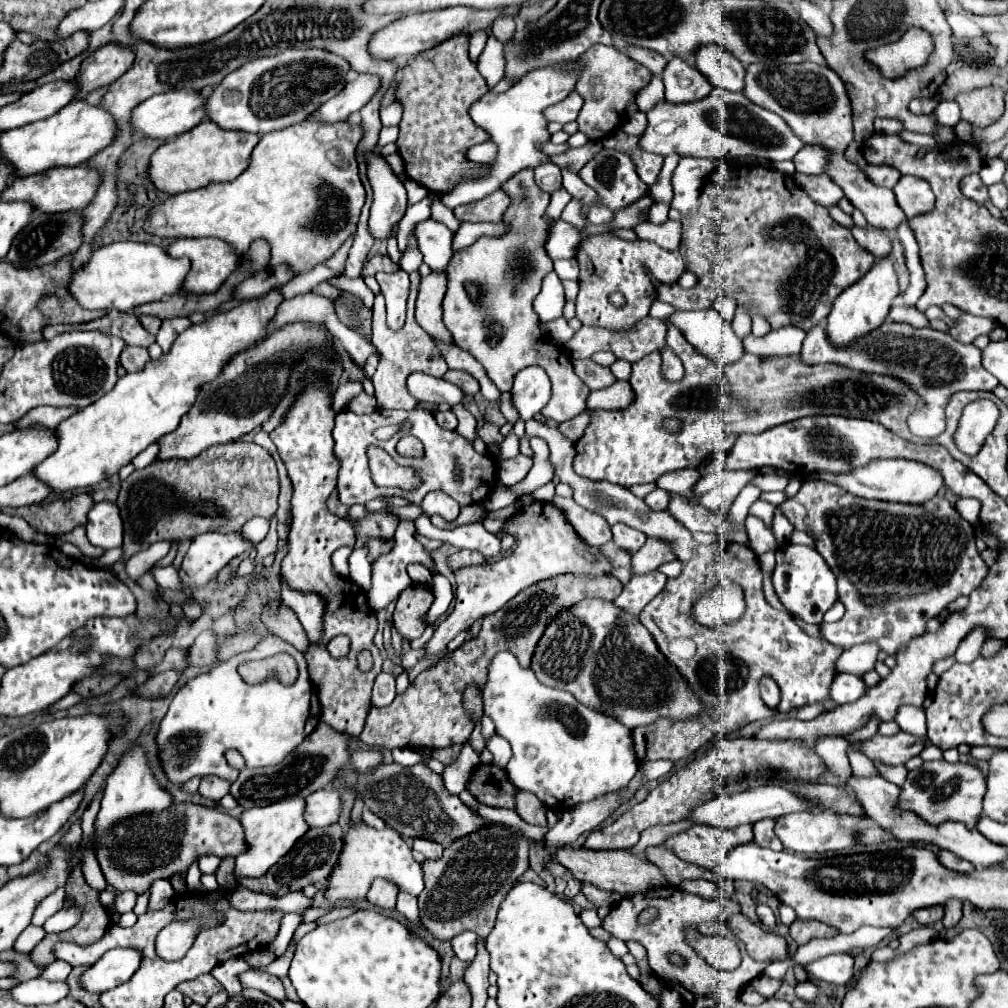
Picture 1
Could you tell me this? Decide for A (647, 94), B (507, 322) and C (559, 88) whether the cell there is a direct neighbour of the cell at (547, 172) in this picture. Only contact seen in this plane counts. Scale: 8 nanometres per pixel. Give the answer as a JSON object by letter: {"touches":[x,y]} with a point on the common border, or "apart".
{"A":"apart","B":{"touches":[539,185]},"C":{"touches":[539,163]}}

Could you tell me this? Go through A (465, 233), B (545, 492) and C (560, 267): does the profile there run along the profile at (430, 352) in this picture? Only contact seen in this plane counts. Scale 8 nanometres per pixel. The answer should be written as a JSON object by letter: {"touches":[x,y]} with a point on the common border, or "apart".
{"A":"apart","B":"apart","C":"apart"}

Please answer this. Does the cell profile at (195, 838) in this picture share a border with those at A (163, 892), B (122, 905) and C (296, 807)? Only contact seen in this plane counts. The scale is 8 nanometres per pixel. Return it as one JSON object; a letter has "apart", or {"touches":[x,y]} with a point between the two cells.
{"A":{"touches":[156,880]},"B":{"touches":[128,890]},"C":{"touches":[245,838]}}

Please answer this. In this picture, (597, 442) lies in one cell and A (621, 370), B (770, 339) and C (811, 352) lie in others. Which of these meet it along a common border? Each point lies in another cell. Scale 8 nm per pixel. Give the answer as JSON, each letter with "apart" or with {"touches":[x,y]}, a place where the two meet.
{"A":{"touches":[631,371]},"B":{"touches":[771,356]},"C":{"touches":[876,375]}}

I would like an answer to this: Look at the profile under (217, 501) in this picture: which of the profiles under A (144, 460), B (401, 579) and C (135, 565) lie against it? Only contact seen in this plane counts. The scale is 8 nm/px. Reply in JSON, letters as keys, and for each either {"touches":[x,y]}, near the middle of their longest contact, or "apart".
{"A":{"touches":[146,466]},"B":"apart","C":{"touches":[165,541]}}

